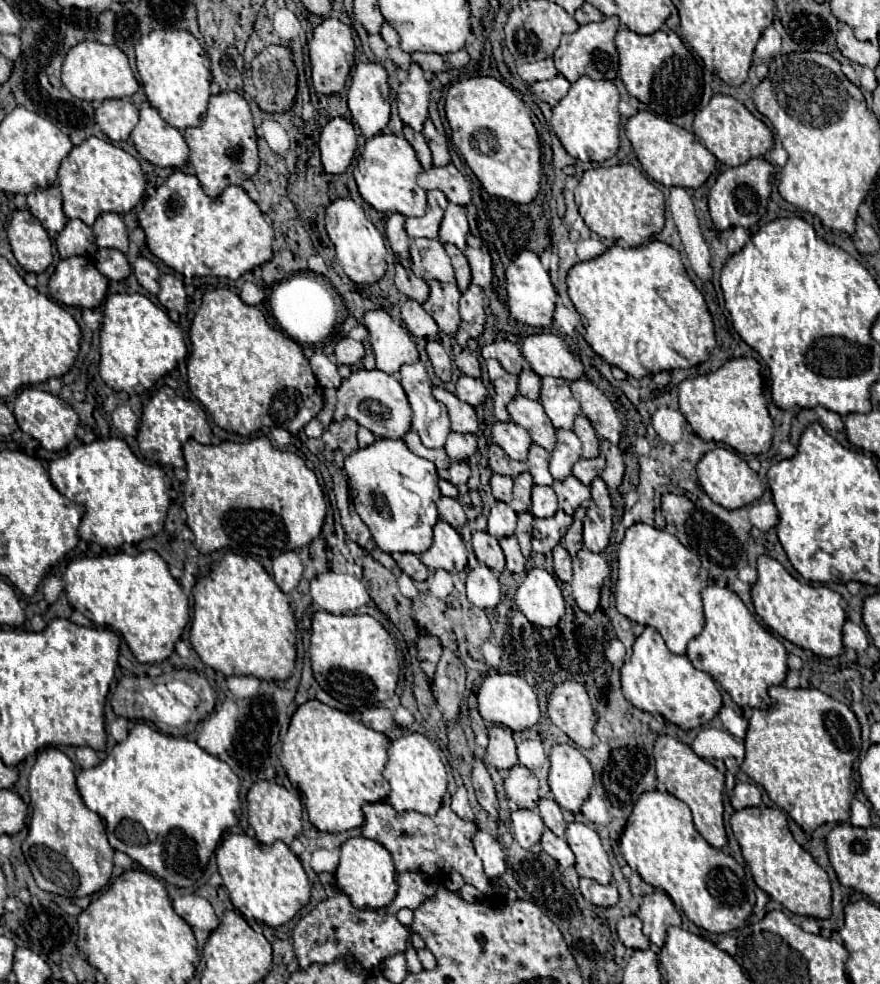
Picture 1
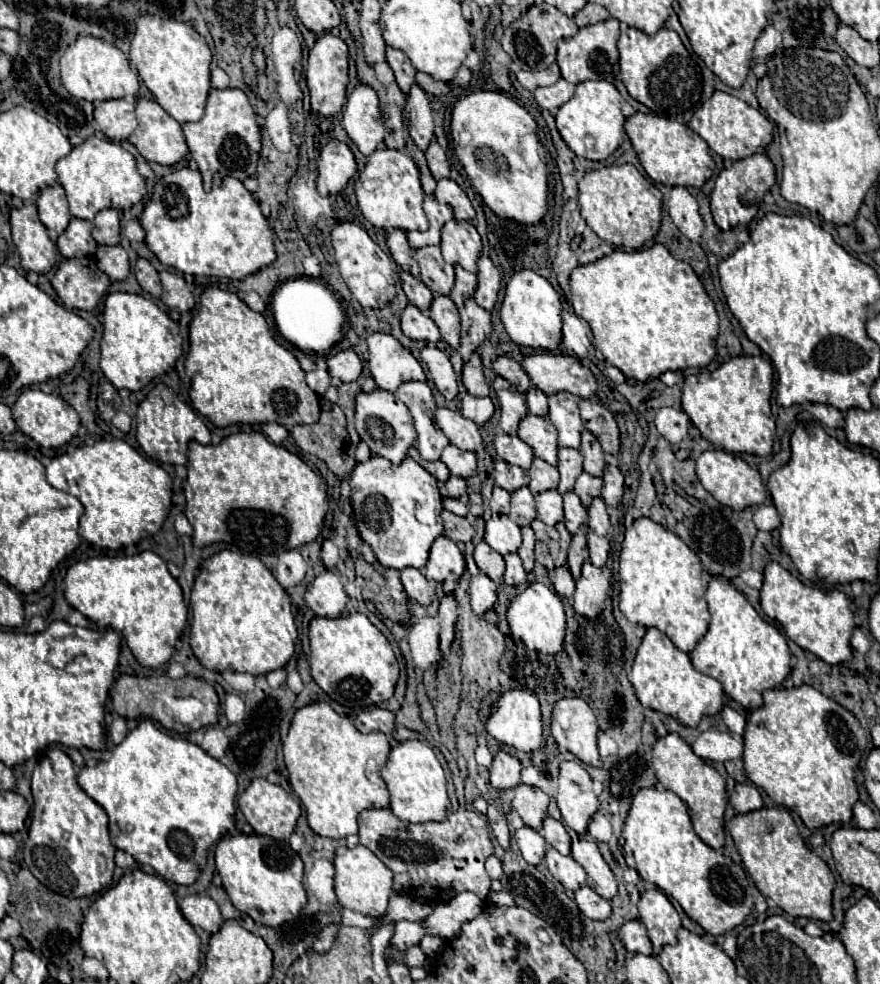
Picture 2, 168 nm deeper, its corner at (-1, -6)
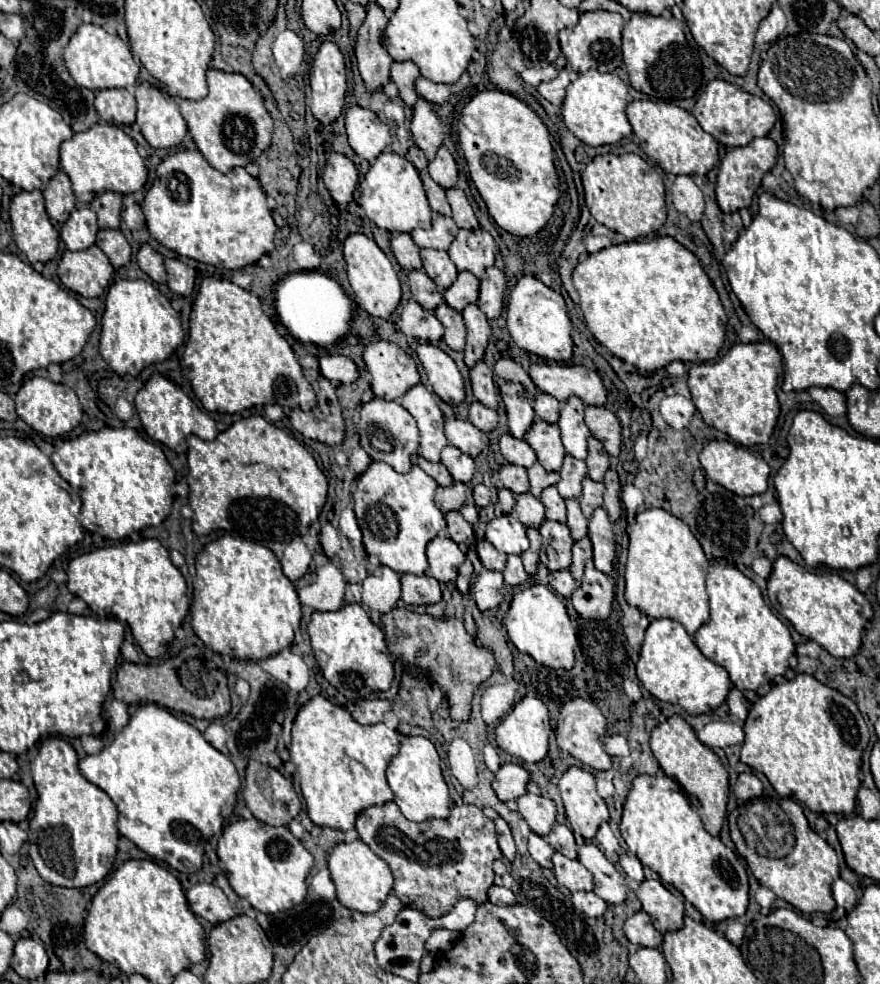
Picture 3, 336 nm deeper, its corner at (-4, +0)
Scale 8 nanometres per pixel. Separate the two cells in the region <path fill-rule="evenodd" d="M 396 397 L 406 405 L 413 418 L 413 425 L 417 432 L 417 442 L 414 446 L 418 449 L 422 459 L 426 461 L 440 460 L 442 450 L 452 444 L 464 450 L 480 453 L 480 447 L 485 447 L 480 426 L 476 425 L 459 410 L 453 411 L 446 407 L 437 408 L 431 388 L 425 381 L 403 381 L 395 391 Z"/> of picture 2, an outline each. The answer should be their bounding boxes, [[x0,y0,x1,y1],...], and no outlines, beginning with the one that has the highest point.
[[395,380,450,461],[435,408,485,453]]

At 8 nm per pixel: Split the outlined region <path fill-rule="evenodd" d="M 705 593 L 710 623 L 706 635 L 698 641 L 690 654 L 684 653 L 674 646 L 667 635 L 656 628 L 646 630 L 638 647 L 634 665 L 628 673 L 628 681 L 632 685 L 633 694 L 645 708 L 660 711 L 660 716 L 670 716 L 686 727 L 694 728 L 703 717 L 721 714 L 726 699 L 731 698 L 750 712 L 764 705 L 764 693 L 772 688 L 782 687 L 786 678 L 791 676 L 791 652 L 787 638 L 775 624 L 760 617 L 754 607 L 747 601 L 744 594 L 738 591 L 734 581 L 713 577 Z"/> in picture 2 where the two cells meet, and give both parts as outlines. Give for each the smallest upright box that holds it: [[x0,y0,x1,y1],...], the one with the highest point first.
[[690,577,791,712],[628,628,725,728]]

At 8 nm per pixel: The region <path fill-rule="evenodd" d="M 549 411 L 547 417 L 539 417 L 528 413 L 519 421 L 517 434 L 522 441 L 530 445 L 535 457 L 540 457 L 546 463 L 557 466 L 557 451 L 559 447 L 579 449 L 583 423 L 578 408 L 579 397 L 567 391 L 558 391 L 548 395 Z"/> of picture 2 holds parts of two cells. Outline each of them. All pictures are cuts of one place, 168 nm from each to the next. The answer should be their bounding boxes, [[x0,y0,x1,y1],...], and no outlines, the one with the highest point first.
[[547,391,583,449],[517,412,558,466]]

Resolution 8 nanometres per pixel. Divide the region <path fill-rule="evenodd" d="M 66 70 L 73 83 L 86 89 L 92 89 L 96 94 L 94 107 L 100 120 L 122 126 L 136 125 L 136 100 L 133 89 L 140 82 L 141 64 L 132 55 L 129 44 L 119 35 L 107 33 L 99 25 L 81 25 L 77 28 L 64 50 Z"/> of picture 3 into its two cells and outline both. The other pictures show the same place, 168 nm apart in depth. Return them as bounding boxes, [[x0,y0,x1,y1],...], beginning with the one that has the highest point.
[[64,25,141,92],[94,88,136,126]]

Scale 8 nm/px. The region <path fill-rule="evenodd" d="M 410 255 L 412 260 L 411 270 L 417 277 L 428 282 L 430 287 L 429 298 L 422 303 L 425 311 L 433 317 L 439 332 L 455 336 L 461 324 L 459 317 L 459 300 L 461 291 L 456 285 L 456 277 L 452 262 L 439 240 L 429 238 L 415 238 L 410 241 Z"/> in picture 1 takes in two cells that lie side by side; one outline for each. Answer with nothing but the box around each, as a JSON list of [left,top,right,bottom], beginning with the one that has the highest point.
[[410,238,456,283],[422,280,461,336]]

